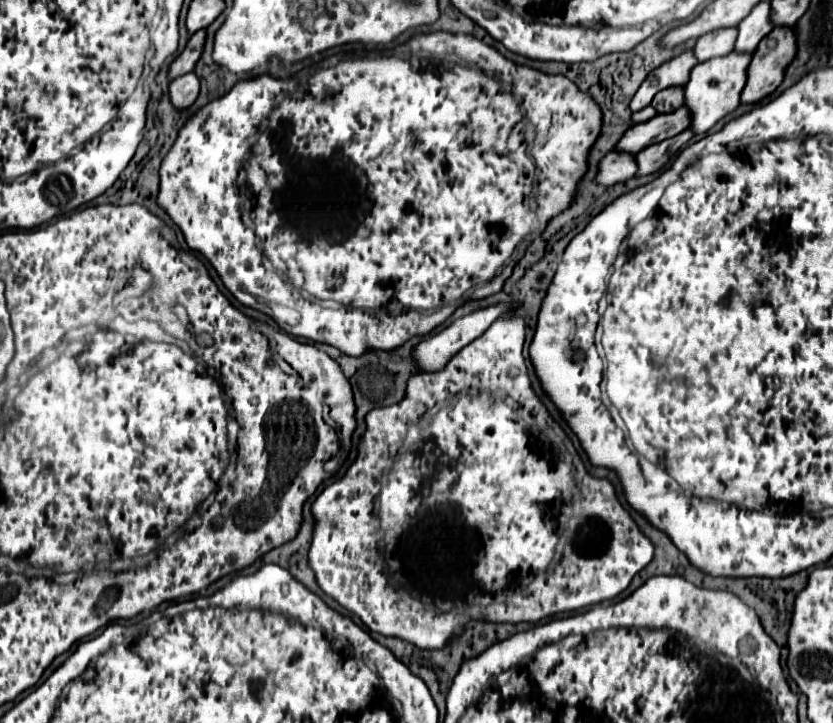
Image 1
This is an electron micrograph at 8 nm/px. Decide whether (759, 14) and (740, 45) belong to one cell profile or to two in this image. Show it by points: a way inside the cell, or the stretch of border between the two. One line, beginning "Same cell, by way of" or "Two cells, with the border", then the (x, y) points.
Same cell, by way of (742, 41)

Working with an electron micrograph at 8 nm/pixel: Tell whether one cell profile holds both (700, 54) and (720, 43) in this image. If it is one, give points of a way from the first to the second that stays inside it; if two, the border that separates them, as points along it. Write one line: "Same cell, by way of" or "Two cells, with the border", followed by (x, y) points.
Same cell, by way of (709, 47)

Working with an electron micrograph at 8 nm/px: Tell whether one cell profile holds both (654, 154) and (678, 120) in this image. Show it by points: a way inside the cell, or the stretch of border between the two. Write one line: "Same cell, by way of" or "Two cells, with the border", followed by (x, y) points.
Two cells, with the border (635, 156), (637, 156), (639, 151), (649, 147), (649, 145), (676, 137), (679, 133), (683, 133), (685, 129), (690, 128)

